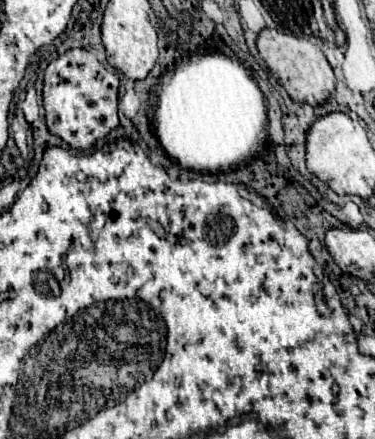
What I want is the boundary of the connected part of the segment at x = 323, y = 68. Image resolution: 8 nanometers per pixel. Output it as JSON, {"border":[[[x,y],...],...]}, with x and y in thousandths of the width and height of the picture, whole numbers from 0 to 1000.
{"border":[[[709,64],[693,73],[683,105],[715,155],[747,178],[747,191],[763,200],[784,232],[859,241],[875,228],[875,219],[896,205],[896,173],[885,164],[885,150],[875,146],[869,128],[843,100]]]}

